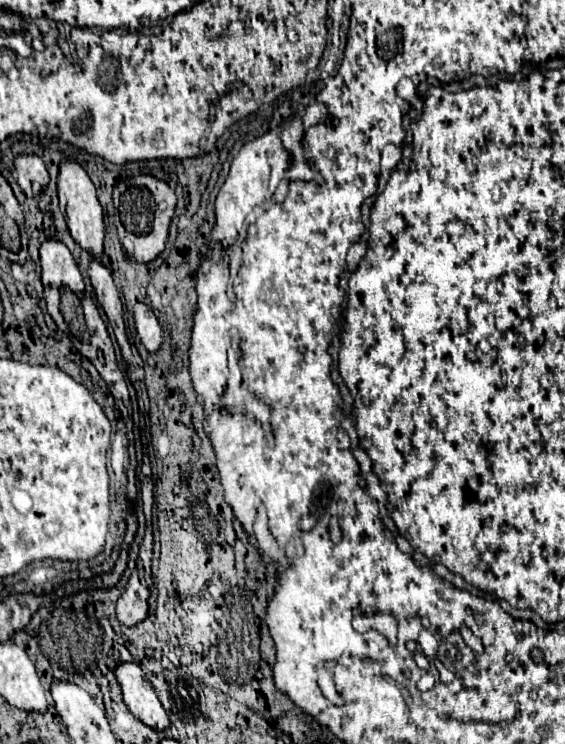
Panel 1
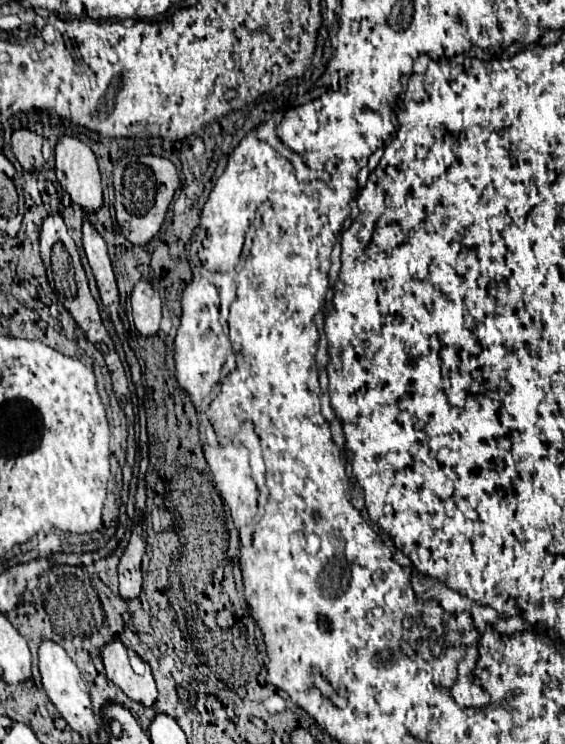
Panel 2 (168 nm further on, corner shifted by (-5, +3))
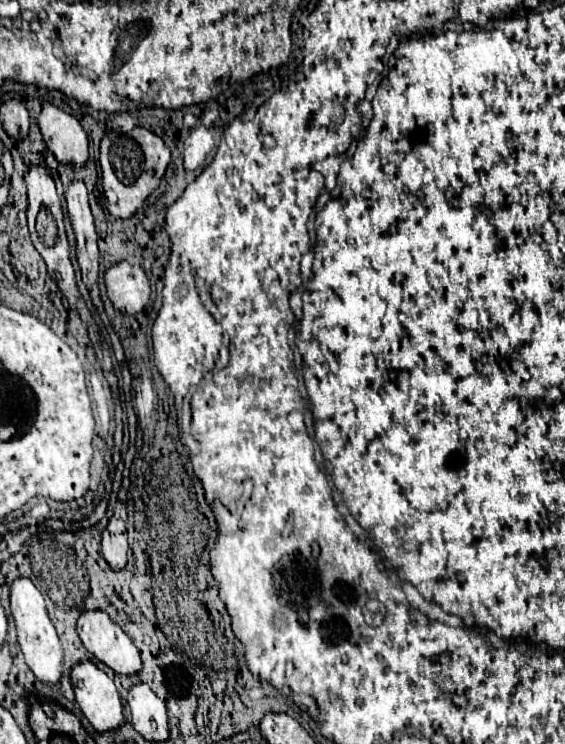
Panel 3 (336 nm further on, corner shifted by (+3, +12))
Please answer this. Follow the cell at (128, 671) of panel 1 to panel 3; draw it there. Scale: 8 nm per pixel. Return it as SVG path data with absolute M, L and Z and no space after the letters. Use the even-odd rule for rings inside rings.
M83 612L79 618L79 636L95 662L103 662L123 676L141 672L143 662L139 650L105 612Z

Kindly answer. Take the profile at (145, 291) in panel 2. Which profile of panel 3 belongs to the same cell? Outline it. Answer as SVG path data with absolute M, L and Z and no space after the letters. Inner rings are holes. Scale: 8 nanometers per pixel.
M129 262L111 266L105 272L105 286L113 306L125 314L139 314L149 304L149 278L139 266L131 266Z

